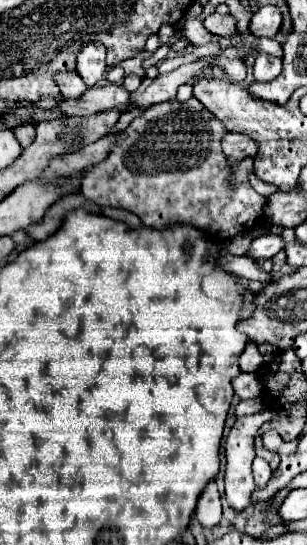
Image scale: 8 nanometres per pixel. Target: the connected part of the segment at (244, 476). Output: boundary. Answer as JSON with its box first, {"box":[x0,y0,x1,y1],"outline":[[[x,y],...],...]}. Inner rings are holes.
{"box":[225,408,277,510],"outline":[[[263,408],[261,412],[257,414],[251,414],[251,416],[243,416],[243,418],[237,418],[235,426],[231,428],[229,432],[229,438],[227,438],[227,444],[225,444],[225,458],[227,458],[227,470],[225,470],[225,498],[229,502],[229,506],[233,506],[235,510],[245,510],[249,506],[249,500],[251,500],[251,494],[253,494],[253,488],[255,488],[255,482],[253,482],[253,472],[251,472],[251,462],[255,458],[255,446],[253,446],[253,440],[257,436],[257,430],[261,424],[269,422],[277,418],[277,412],[271,410],[271,408]]]}

